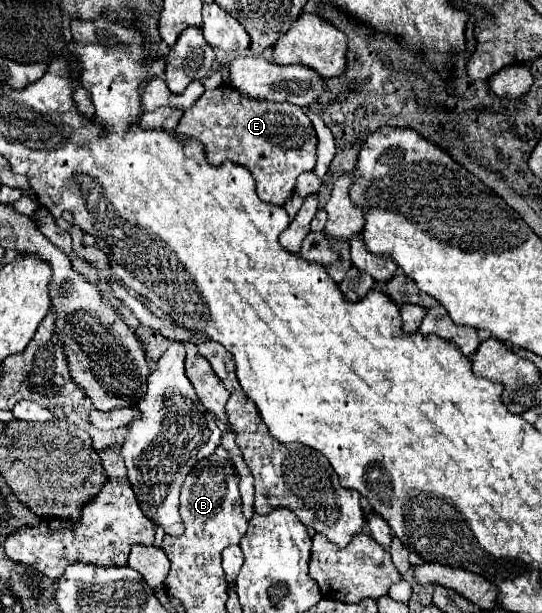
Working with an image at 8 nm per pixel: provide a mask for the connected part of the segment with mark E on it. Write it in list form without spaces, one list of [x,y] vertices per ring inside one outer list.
[[[230,85],[204,91],[194,107],[184,111],[174,133],[182,143],[198,141],[214,167],[224,161],[246,167],[256,181],[258,197],[272,205],[284,205],[294,193],[296,177],[316,165],[316,131],[302,107],[250,99]]]

